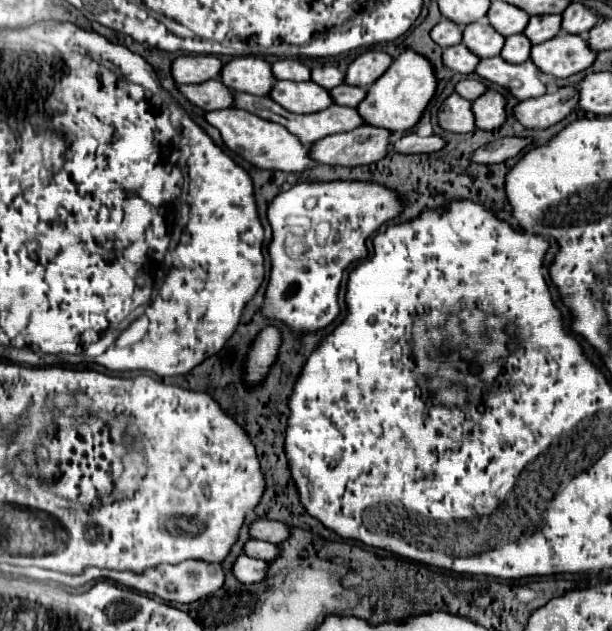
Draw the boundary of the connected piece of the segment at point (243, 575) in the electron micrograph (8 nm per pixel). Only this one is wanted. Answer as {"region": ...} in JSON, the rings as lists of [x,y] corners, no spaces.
{"region":[[[240,555],[234,565],[232,565],[232,573],[240,583],[254,583],[254,581],[262,581],[266,575],[268,563],[260,561],[260,559],[252,559],[248,555]]]}

